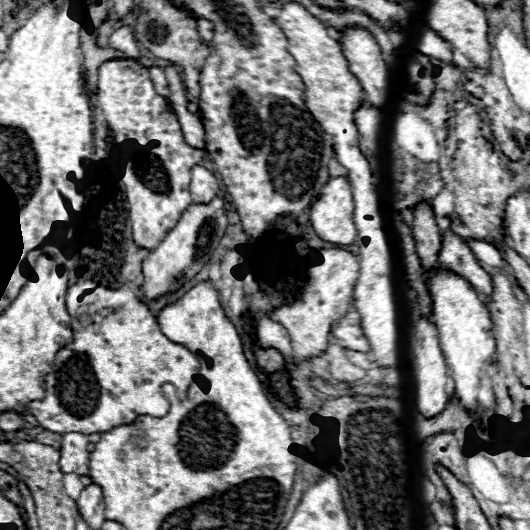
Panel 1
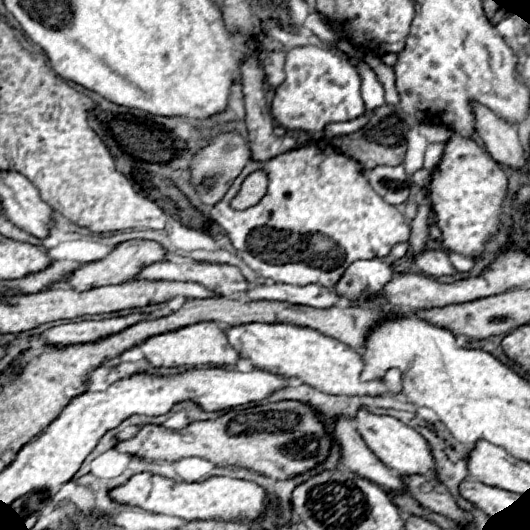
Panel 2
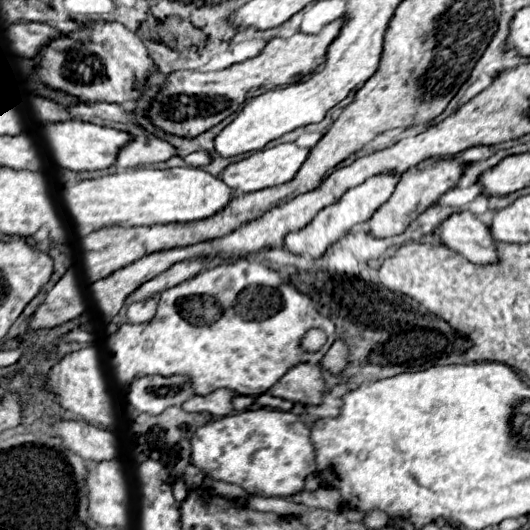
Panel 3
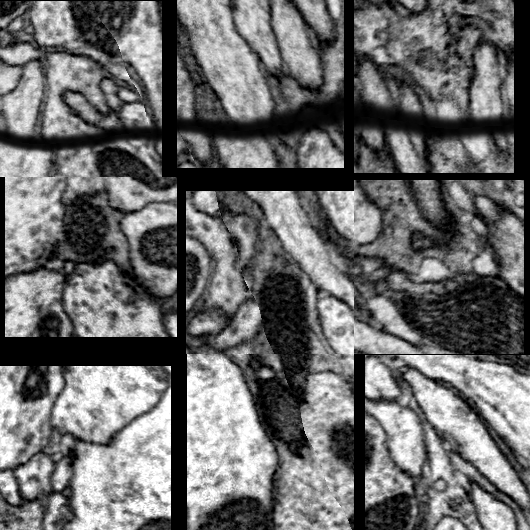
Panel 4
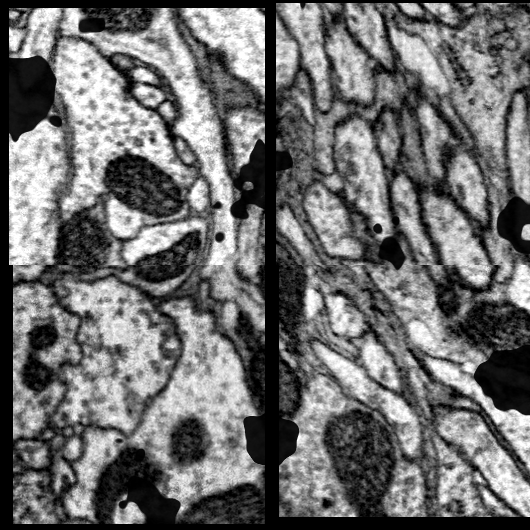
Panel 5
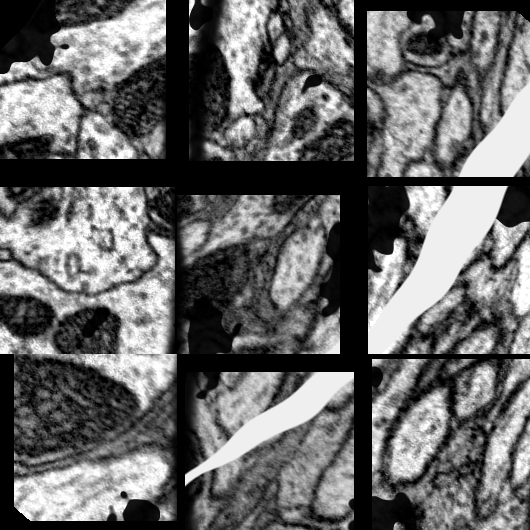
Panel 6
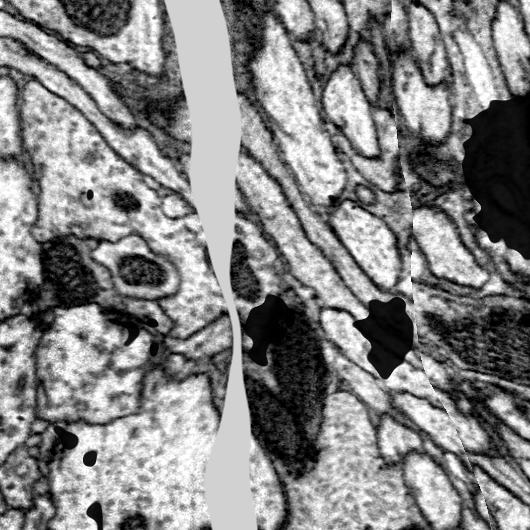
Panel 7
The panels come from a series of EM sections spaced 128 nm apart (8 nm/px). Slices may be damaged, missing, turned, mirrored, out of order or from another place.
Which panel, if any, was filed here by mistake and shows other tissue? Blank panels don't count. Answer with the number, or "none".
none

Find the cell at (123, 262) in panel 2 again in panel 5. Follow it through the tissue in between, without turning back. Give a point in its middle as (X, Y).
(465, 429)

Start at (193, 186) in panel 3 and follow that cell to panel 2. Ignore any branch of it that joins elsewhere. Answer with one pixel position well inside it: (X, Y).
(303, 353)

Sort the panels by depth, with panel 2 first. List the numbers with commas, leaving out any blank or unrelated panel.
2, 3, 7, 4, 5, 6, 1

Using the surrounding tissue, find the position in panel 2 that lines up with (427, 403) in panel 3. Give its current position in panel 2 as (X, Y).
(157, 83)

